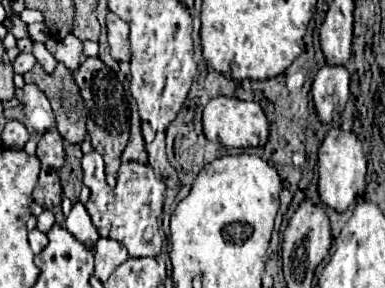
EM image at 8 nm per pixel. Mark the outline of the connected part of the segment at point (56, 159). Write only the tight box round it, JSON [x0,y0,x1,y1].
[37,130,65,170]

